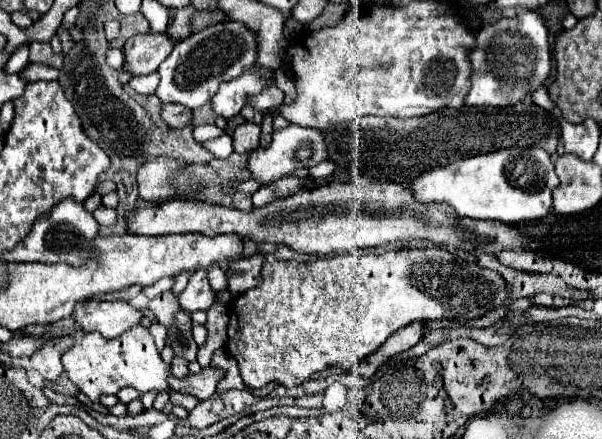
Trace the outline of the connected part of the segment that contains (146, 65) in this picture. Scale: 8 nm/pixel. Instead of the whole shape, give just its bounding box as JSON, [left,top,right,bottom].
[125,33,177,75]

